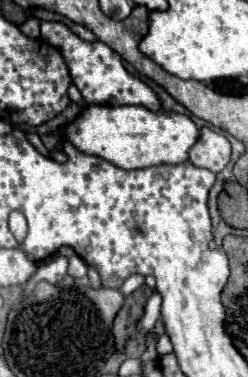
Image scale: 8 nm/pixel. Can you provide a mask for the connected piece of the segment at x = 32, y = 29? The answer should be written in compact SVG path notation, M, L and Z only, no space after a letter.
M31 16L31 18L25 20L19 28L21 28L21 32L27 34L29 38L39 38L39 20L37 20L37 18Z

